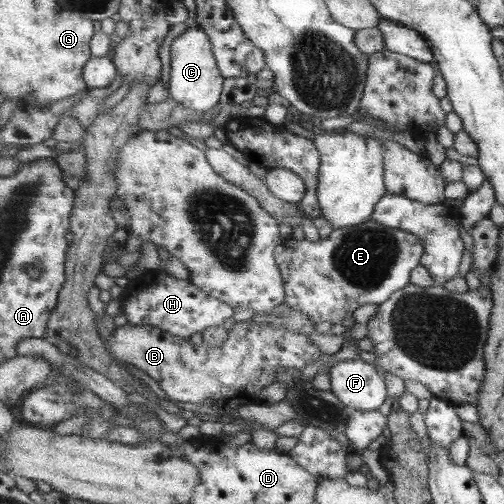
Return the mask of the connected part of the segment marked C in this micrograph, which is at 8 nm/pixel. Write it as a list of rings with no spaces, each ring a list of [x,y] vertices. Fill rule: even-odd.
[[[197,24],[190,26],[186,31],[175,38],[171,50],[171,76],[169,81],[170,96],[185,108],[191,108],[195,112],[207,112],[219,104],[223,94],[225,77],[215,60],[213,44],[207,32]]]

